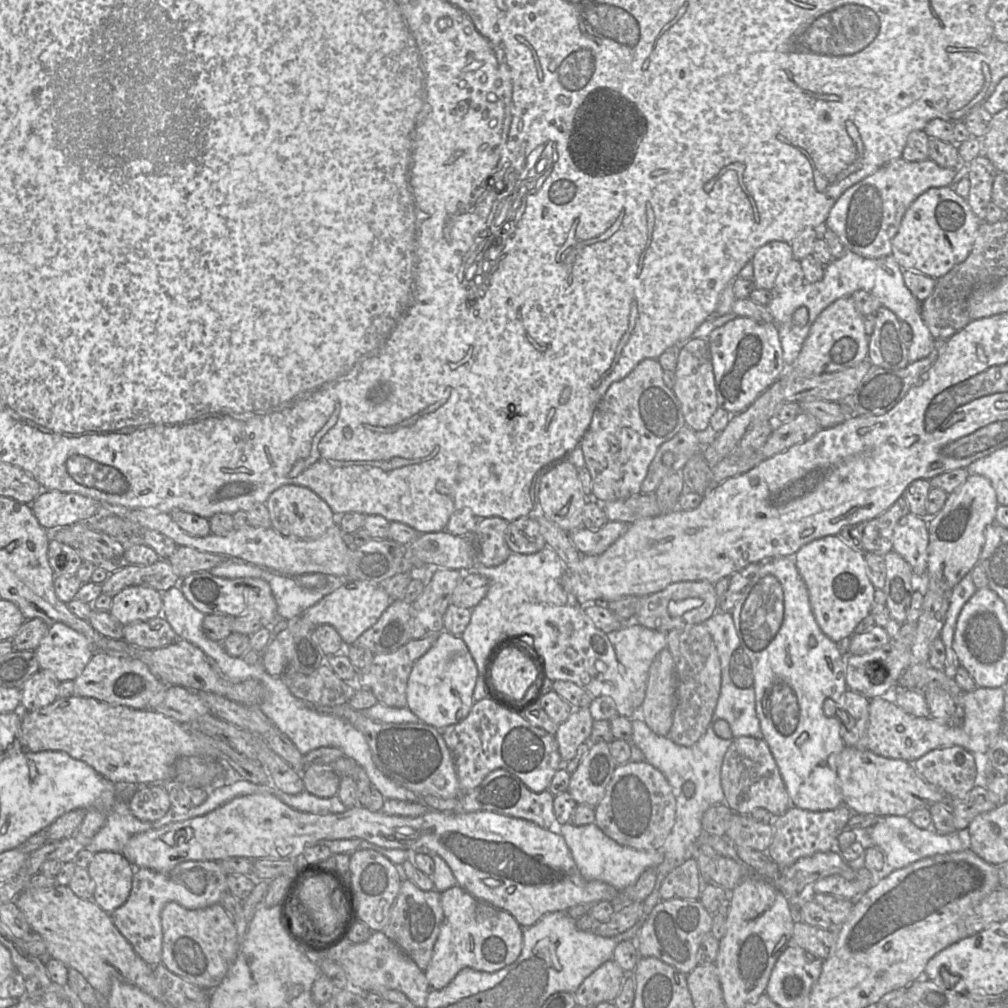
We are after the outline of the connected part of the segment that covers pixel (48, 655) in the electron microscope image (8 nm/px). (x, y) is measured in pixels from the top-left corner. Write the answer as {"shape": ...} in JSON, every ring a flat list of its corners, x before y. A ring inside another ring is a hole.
{"shape":[[57,622,49,626,35,654,40,669,51,672,64,682,73,681,82,673,94,650,85,636]]}

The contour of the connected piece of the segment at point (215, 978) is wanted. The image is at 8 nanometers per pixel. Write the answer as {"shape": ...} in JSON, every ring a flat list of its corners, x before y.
{"shape":[[169,902,161,912,162,964,196,986,212,991,225,978,240,950,234,920,221,903,189,910]]}

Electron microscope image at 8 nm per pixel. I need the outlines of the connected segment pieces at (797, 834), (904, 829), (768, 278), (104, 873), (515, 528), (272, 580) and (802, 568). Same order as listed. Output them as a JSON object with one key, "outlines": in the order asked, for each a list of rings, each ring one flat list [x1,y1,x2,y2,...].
{"outlines":[[[844,804,826,811,808,811,791,806,783,815,774,818,773,838,767,854,782,869,800,858,831,851,836,847,839,834,847,828,851,815,852,811]],[[879,816,879,820,863,830,853,830,857,834,857,842,865,849,876,846,886,857,888,865,894,870,904,868,916,861,938,854,959,852,970,848,968,829,961,829,950,834,939,834,934,829,921,829,915,826,909,816]],[[772,240,757,248,750,259,755,288,773,290,779,271,792,258,791,245,785,240]],[[121,852,95,853,87,870,95,883,93,900,101,909,111,913,127,901,134,867]],[[529,516,508,524,505,541,513,553,532,554,546,546,539,523]],[[271,573,267,582,276,601,278,615,278,620,270,626,269,642,274,640,286,625,286,621,301,616,303,612,337,588,337,579,329,579,327,585,319,589,306,589,301,587,295,578,278,573]],[[828,535,802,546,794,555,794,561,807,586,820,629,835,643,851,637,856,626,871,613,876,590,868,576,864,554,839,535]]]}

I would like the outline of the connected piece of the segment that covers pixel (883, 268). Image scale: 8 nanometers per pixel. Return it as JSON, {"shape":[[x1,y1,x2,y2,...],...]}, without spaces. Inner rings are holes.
{"shape":[[850,250,839,259,825,266,823,278,815,283,804,283,798,290,778,293,767,305,772,313,773,323,778,330,778,335,783,351,783,360,790,366,798,357,810,328,819,314,834,301,847,297,856,291,864,290,876,296,882,306,891,310,900,321,907,322,913,331,913,338,908,345,910,363,927,357,935,348,933,338,928,326,921,315,921,303,907,288,903,279,903,269,892,255,869,259,862,257],[800,308,808,309,808,322,804,326,793,323,792,316]]}

